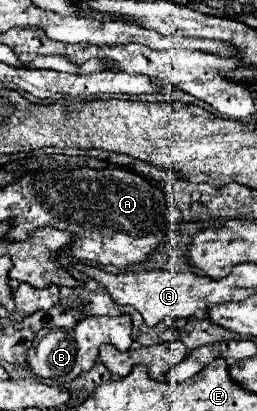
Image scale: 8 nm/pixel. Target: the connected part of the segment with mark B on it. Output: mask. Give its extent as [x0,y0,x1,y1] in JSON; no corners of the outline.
[28,314,132,382]

